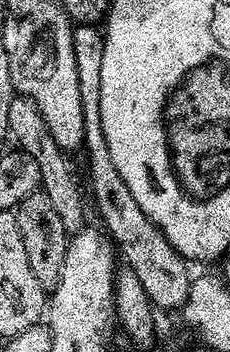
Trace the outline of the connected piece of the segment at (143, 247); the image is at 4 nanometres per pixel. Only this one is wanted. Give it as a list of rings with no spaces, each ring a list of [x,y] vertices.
[[[94,25],[74,26],[73,51],[77,59],[77,79],[81,83],[81,111],[85,119],[83,143],[87,153],[87,177],[91,180],[89,197],[95,200],[95,209],[104,221],[106,232],[113,242],[114,248],[127,256],[126,268],[131,269],[141,279],[141,287],[145,287],[145,295],[151,300],[156,310],[182,310],[187,302],[192,274],[187,273],[189,262],[181,256],[165,239],[165,235],[153,224],[145,211],[137,207],[137,199],[133,199],[129,187],[125,187],[125,179],[117,171],[113,159],[109,159],[109,147],[105,143],[105,135],[101,131],[101,55],[103,54],[103,33]]]

